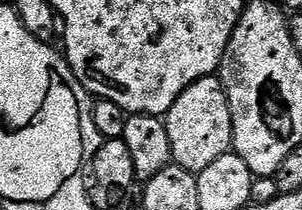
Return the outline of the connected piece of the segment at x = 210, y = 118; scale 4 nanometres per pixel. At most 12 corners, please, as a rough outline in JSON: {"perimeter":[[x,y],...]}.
{"perimeter":[[218,77],[198,79],[165,122],[174,166],[198,173],[232,150]]}

